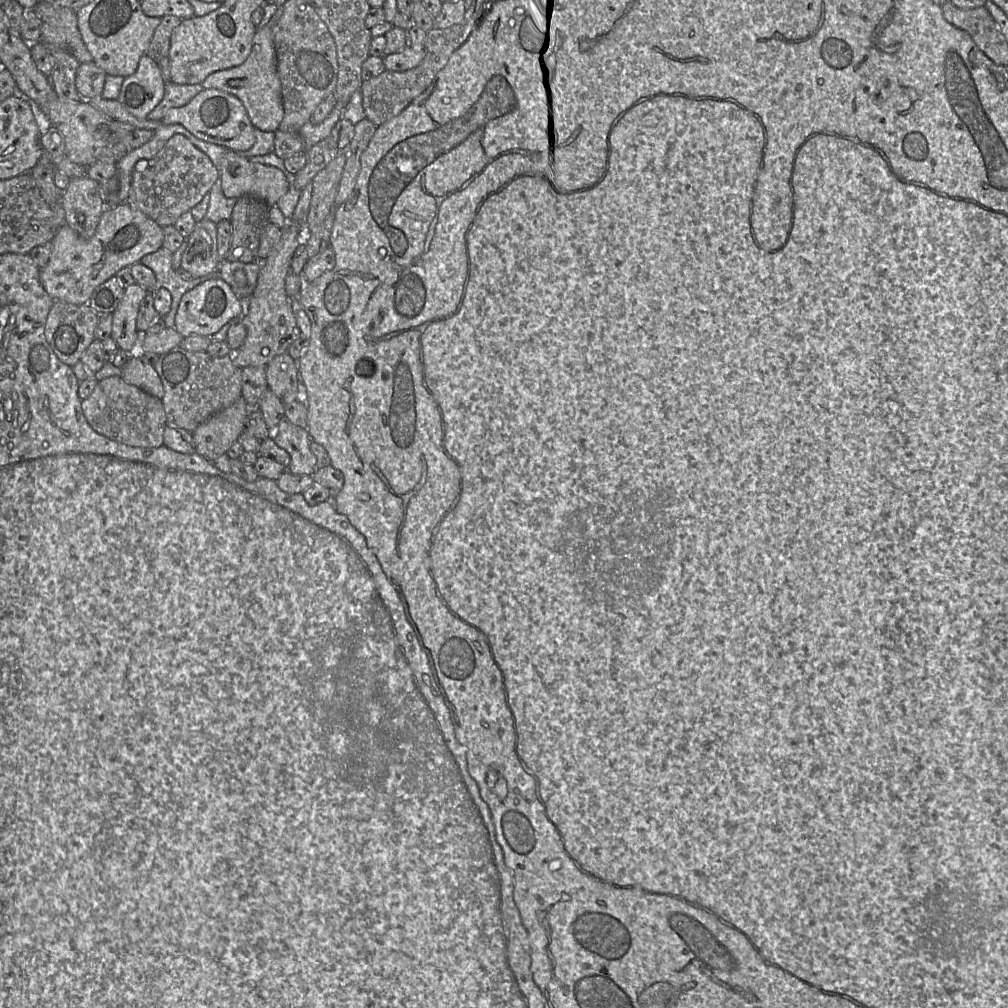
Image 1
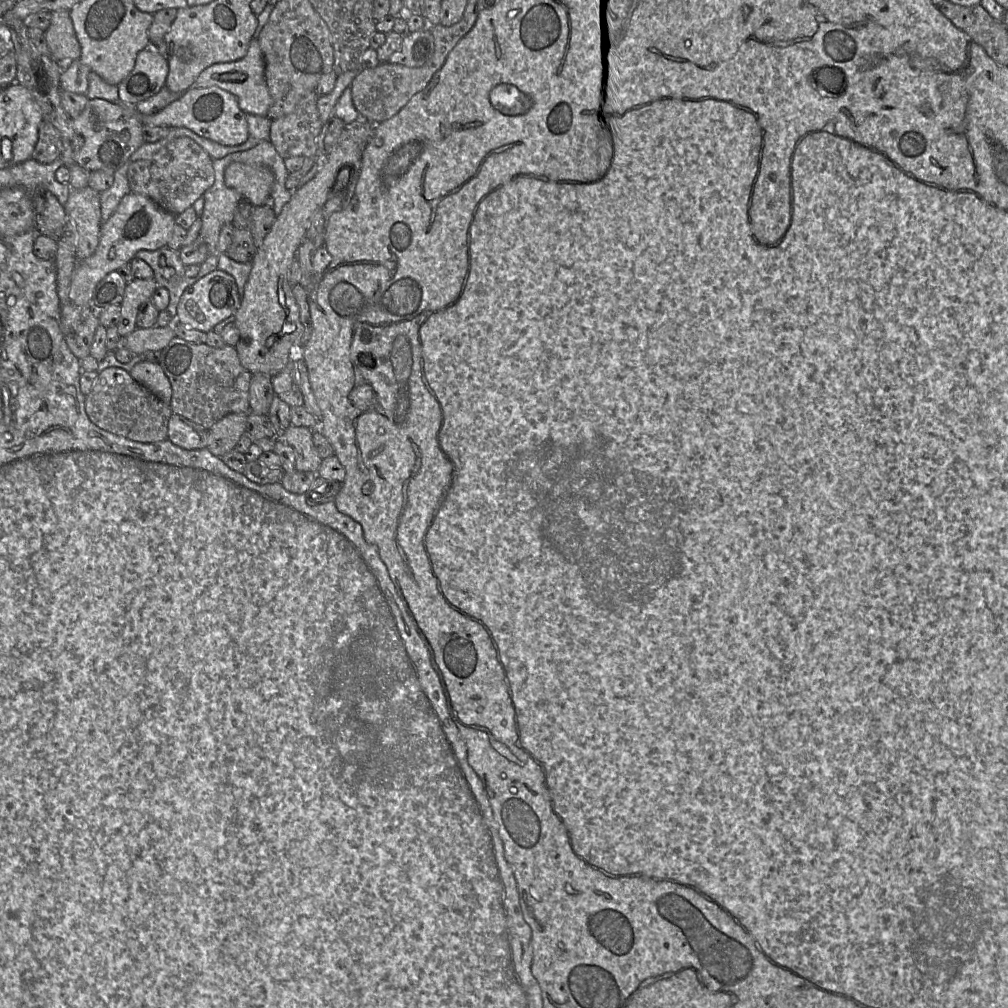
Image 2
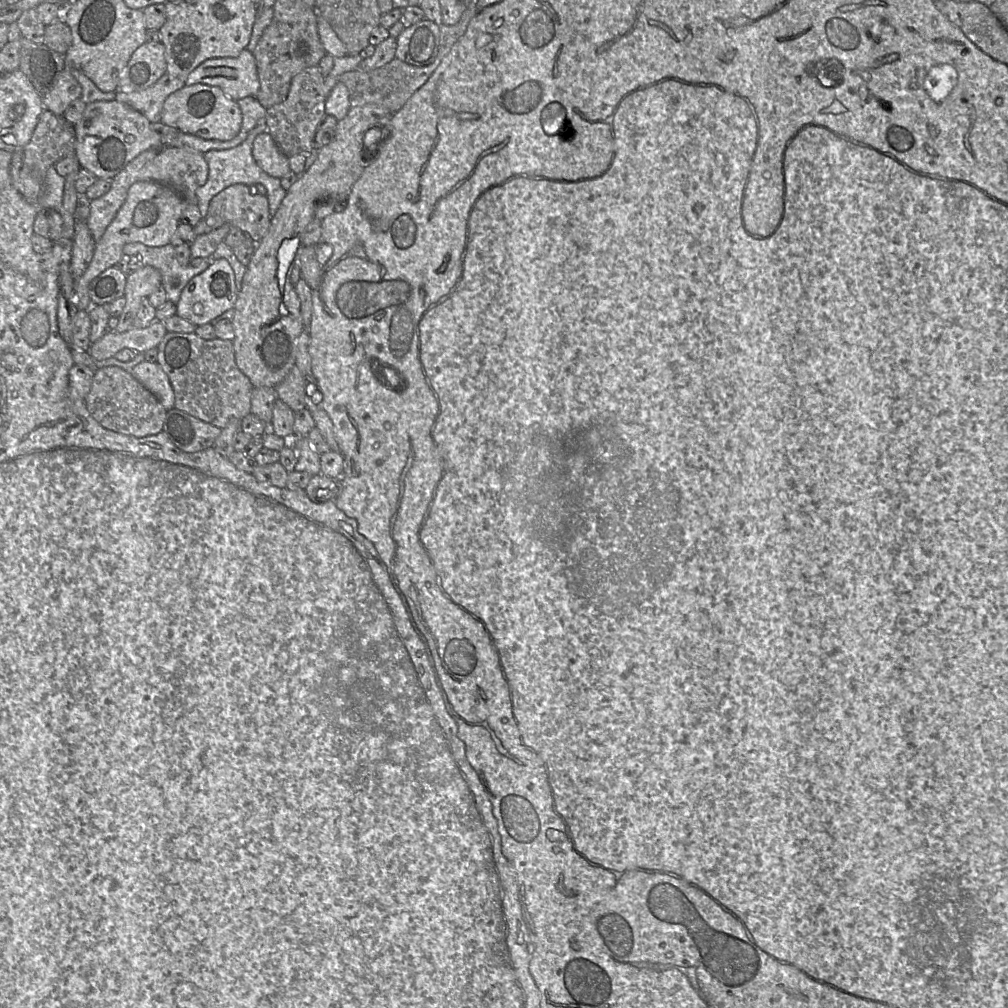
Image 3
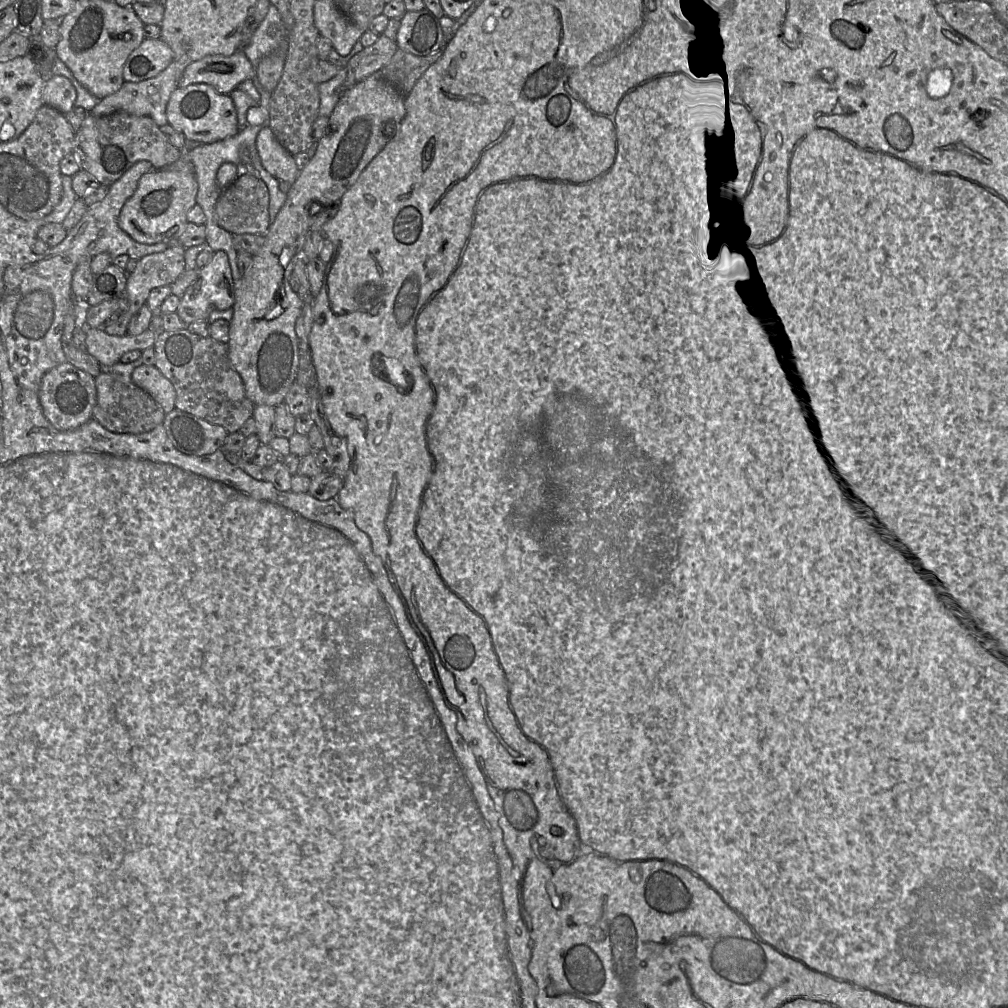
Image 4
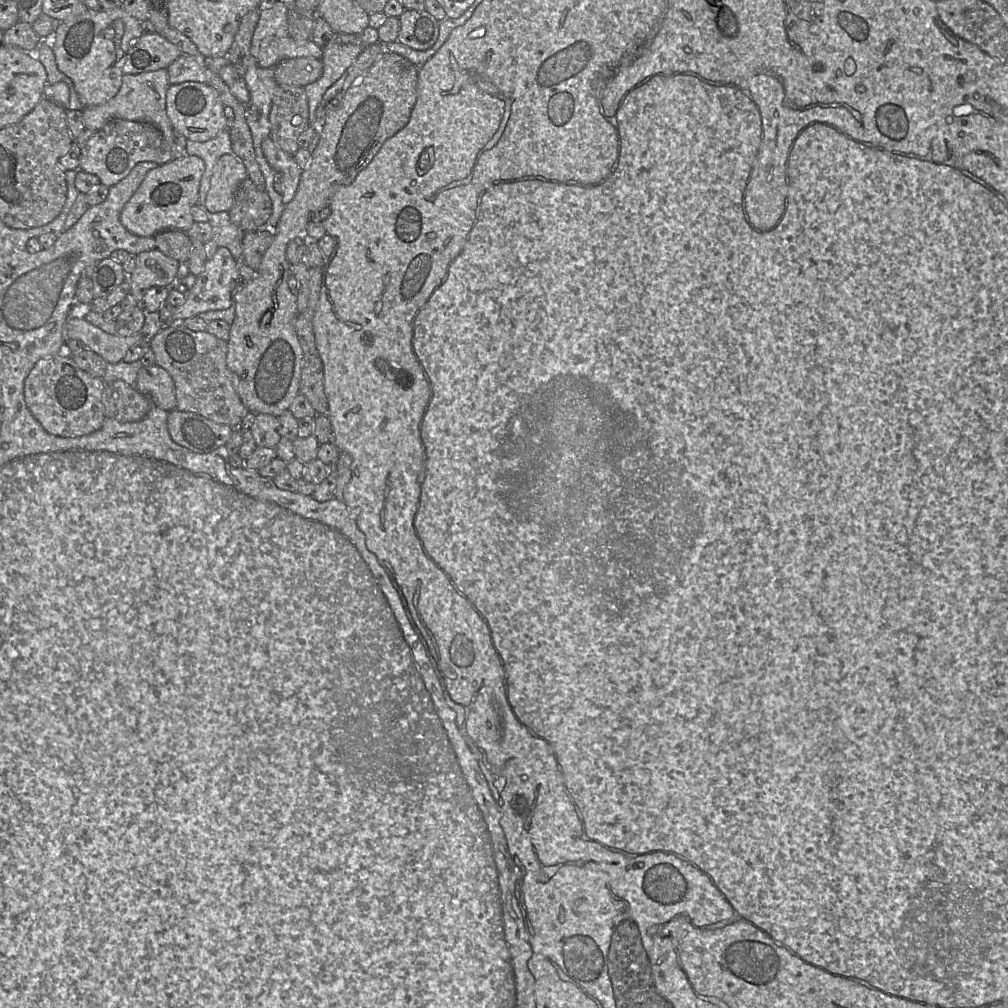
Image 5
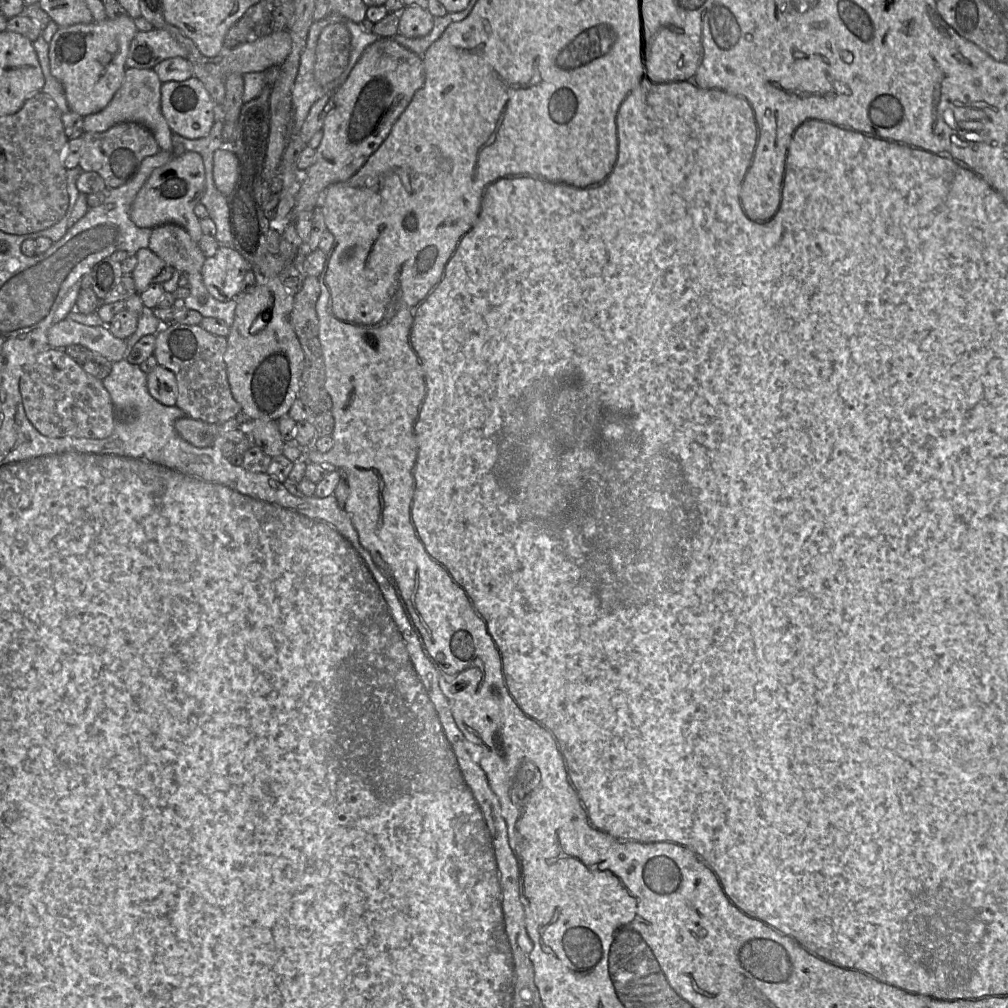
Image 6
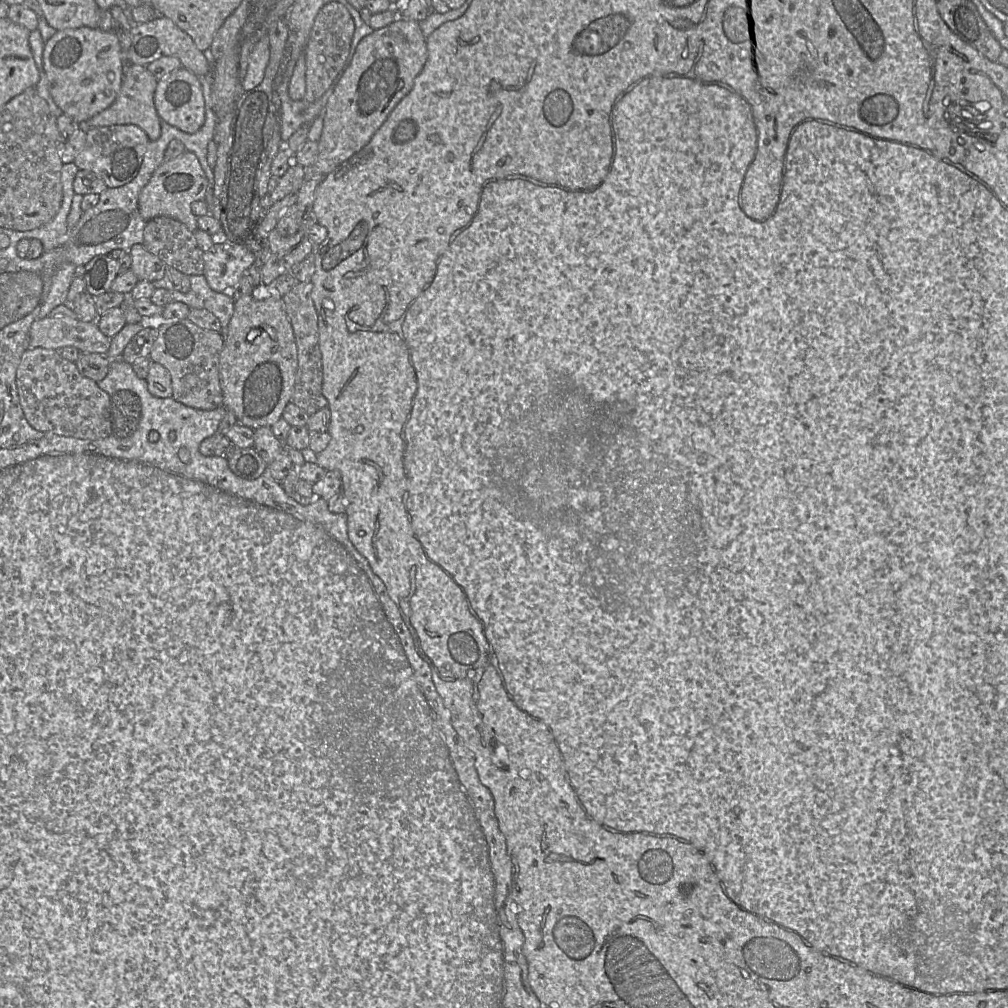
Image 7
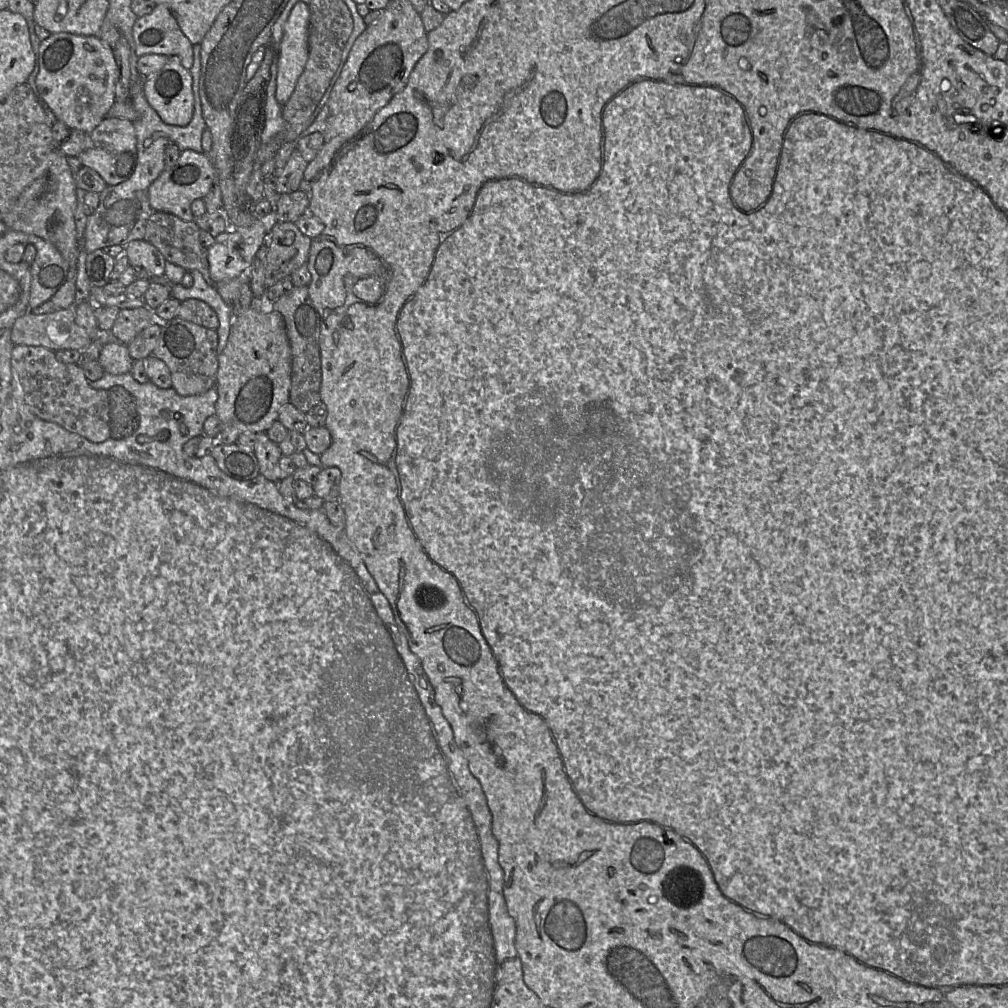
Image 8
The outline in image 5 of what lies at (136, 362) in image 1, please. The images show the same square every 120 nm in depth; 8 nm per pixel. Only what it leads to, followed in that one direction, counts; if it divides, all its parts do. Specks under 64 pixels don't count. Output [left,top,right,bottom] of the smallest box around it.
[136,366,176,412]

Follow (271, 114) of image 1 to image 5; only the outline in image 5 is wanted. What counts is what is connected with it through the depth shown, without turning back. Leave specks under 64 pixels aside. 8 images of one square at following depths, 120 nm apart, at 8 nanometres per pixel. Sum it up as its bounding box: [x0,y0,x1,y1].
[167,54,230,85]

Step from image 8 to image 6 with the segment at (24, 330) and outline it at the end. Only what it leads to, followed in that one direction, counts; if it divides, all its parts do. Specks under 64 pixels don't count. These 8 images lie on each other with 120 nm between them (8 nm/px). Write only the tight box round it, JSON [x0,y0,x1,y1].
[47,318,128,363]

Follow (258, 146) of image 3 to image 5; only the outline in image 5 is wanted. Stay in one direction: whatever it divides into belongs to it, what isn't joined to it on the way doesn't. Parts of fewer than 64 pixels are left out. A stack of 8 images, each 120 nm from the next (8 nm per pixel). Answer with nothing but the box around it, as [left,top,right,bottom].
[262,137,302,205]

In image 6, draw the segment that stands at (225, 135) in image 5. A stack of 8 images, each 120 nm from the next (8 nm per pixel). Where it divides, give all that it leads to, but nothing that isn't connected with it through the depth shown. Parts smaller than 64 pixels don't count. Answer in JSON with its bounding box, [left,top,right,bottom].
[172,121,226,178]

